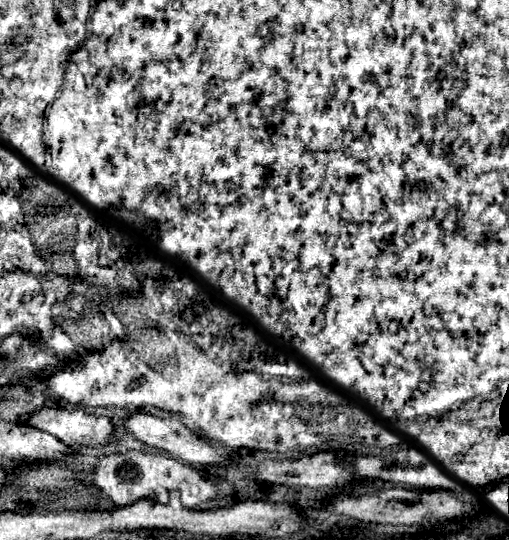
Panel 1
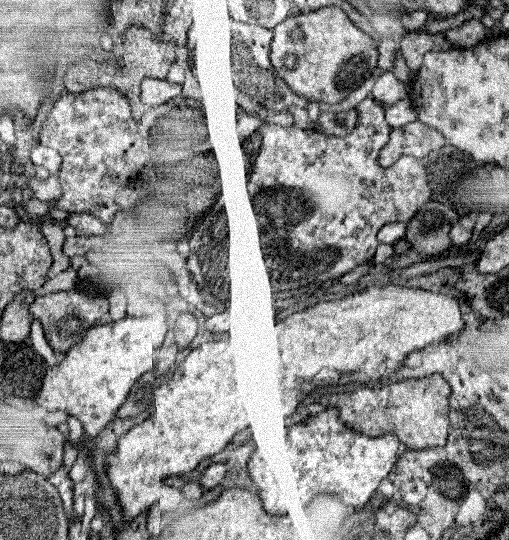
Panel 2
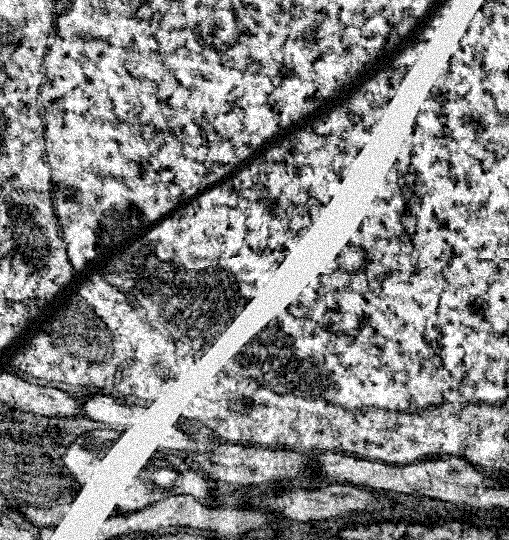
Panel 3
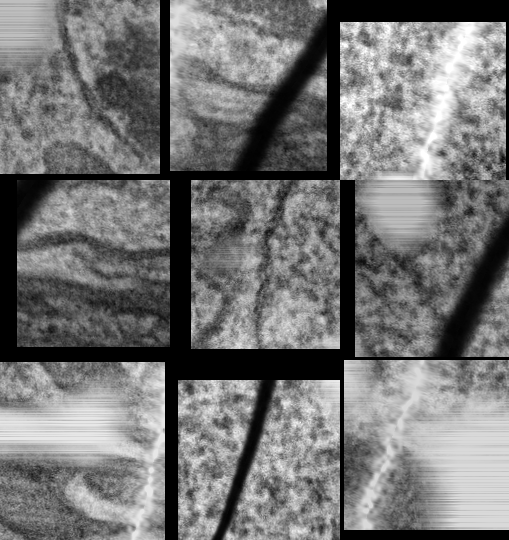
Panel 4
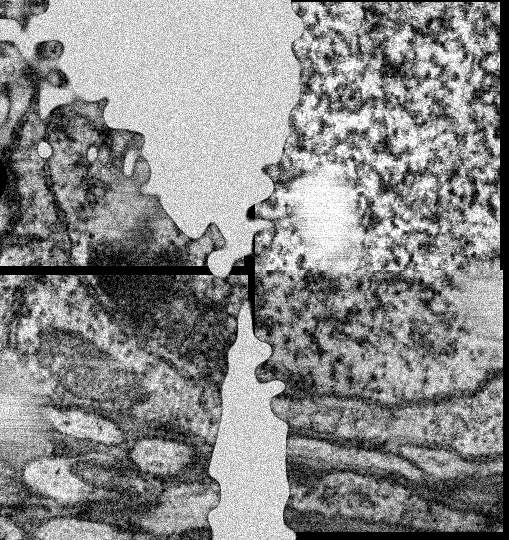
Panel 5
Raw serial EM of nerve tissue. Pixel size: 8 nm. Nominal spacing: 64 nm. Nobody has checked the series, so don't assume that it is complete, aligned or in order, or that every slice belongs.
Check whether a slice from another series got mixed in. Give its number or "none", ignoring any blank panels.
2

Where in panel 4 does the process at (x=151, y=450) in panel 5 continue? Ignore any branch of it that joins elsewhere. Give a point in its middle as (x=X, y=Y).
(x=213, y=101)

